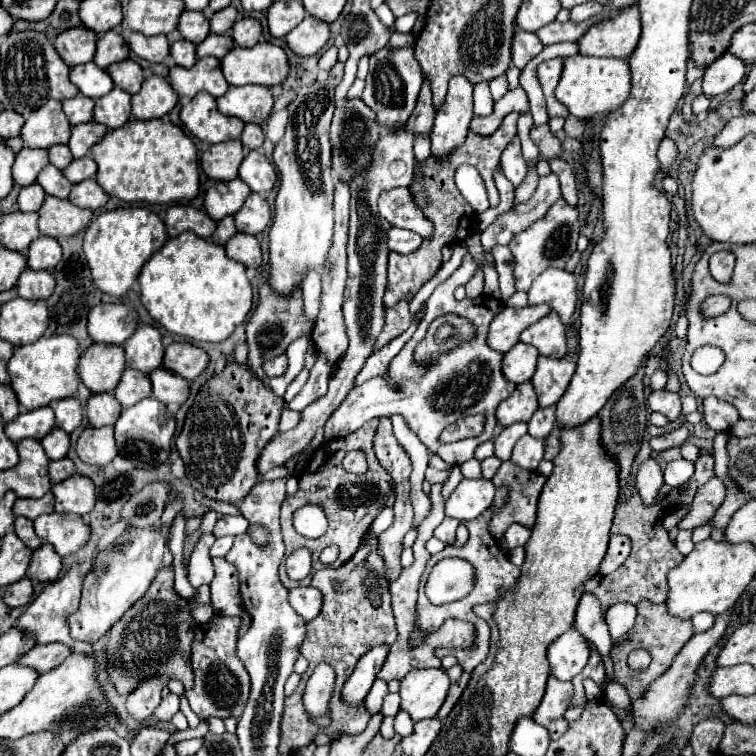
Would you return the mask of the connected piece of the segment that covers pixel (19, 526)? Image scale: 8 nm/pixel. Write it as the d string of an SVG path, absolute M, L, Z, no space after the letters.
M16 517L16 521L14 521L14 531L16 531L16 535L26 543L26 547L30 547L32 551L42 545L42 539L38 539L38 535L36 535L34 525L32 525L30 519L26 519L26 517Z

